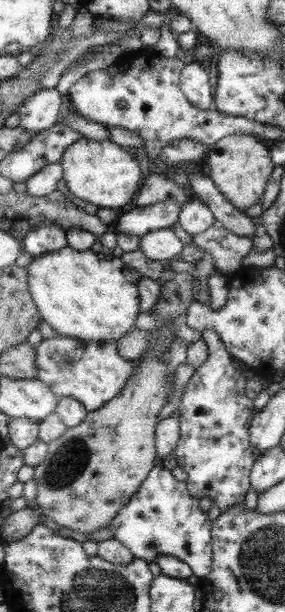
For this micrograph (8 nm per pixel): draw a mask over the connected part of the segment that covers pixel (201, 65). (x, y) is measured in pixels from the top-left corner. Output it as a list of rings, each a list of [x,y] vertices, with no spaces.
[[[194,60],[187,64],[181,73],[180,86],[191,104],[197,108],[205,110],[215,108],[207,62]]]

